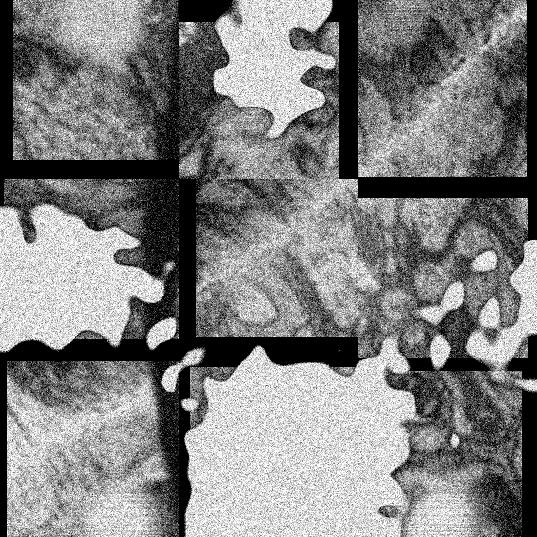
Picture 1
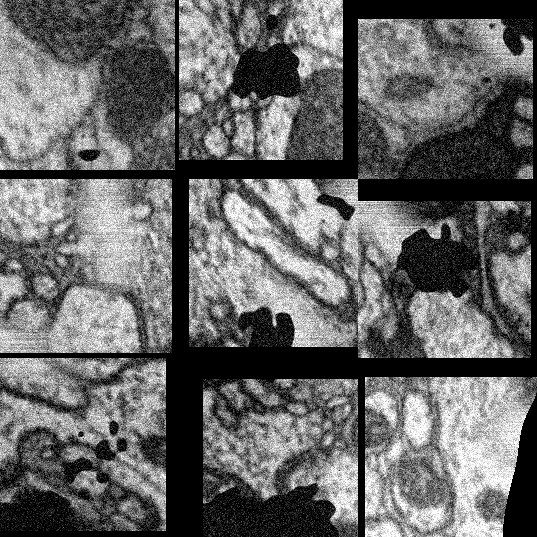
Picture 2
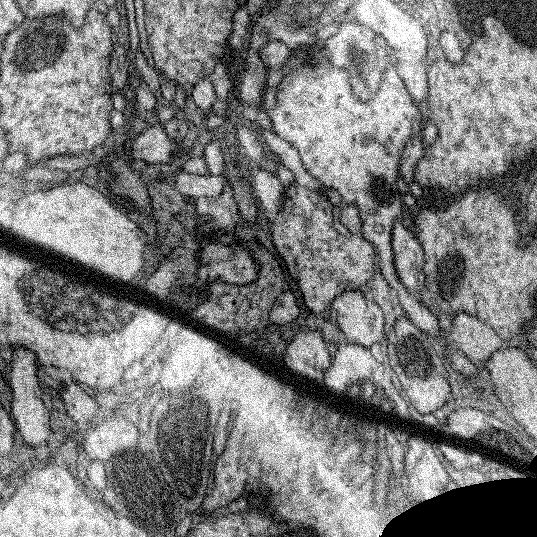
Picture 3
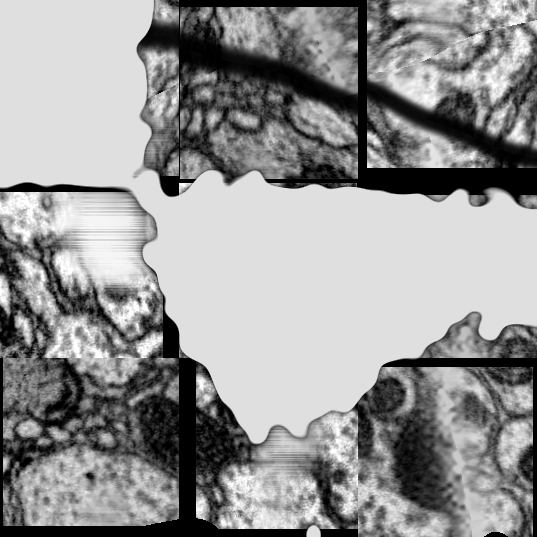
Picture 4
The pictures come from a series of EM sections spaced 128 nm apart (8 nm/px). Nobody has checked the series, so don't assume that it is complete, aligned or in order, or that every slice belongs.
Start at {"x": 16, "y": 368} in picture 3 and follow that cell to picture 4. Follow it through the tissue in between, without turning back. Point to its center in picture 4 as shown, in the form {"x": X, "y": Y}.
{"x": 68, "y": 265}

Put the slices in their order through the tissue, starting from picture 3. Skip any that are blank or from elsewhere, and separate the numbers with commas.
3, 1, 4, 2

